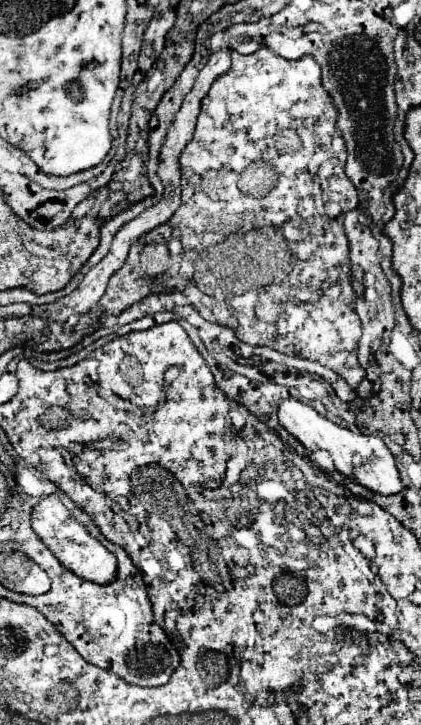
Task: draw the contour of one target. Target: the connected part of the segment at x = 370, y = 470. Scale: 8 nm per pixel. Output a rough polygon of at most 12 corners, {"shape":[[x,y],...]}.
{"shape":[[296,399],[278,419],[308,451],[380,495],[404,489],[380,437],[338,427]]}

